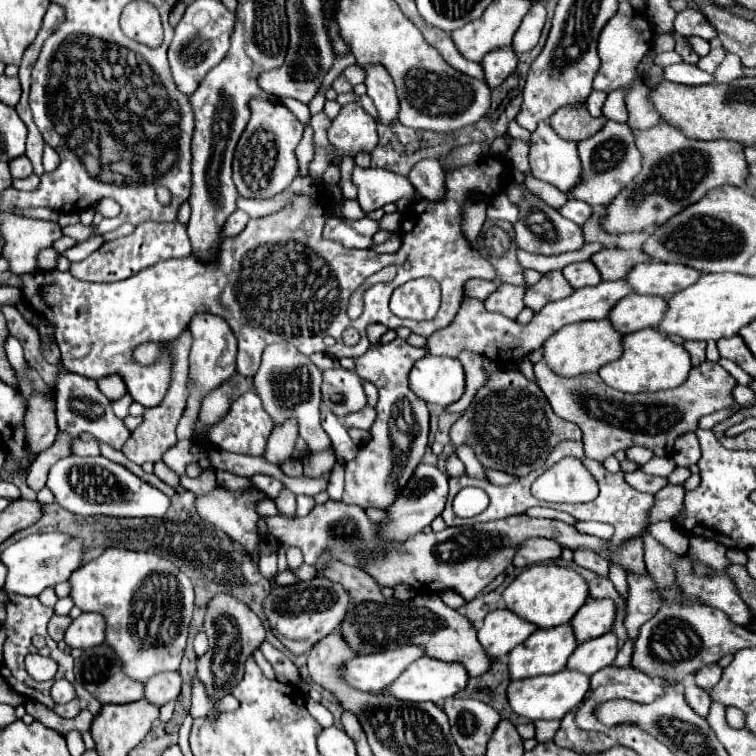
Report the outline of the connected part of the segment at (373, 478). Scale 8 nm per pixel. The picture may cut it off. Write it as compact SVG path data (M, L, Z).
M396 337L386 345L372 345L362 357L356 359L356 373L362 379L372 381L378 387L378 405L376 421L368 429L370 439L360 445L358 455L344 465L346 485L344 485L344 503L366 507L388 507L396 493L406 485L408 477L414 473L416 465L422 461L422 455L428 445L428 409L426 403L416 397L408 387L408 373L418 359L426 353L424 349L408 345L404 339Z

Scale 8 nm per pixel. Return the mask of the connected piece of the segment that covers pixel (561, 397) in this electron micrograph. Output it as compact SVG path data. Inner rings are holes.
M544 361L534 365L534 373L540 389L548 397L556 415L576 423L582 429L586 457L598 463L604 463L604 459L610 457L614 451L632 445L648 447L656 457L666 457L672 453L678 435L696 431L700 417L734 405L732 397L732 391L736 387L734 377L718 363L710 361L692 367L688 379L676 389L660 393L638 393L638 395L628 395L610 389L600 379L598 373L588 373L572 379L560 377L552 373Z

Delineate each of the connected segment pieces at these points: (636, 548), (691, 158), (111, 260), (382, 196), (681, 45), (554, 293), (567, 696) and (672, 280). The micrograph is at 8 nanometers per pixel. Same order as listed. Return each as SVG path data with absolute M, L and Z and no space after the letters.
M666 485L664 489L660 489L656 495L654 495L654 505L650 507L650 511L646 513L646 529L642 531L642 536L632 538L631 540L624 541L620 547L616 549L608 549L610 543L600 539L600 537L594 537L594 535L584 535L580 533L574 525L566 525L566 523L560 523L560 521L552 521L552 519L532 519L528 515L514 515L514 517L506 517L506 519L500 519L500 521L488 521L488 523L476 523L476 525L464 525L464 527L448 527L440 533L418 533L416 537L410 537L404 545L400 545L400 549L392 549L392 553L388 553L388 557L380 557L380 561L368 561L368 565L364 565L364 571L370 573L376 583L380 587L398 587L398 585L408 585L416 591L430 591L426 587L432 587L434 585L434 593L442 593L442 591L456 591L460 593L466 601L472 601L496 575L500 575L508 565L512 565L512 559L516 555L516 551L520 549L520 545L528 539L538 539L538 537L546 537L546 539L554 539L558 541L562 547L568 547L568 549L592 549L594 553L600 553L604 559L620 565L625 571L631 571L632 573L642 574L646 573L644 569L644 549L643 541L641 537L644 537L648 533L648 527L652 523L658 523L658 521L676 521L682 511L684 511L684 487L682 485Z
M660 121L660 125L634 131L636 147L644 153L642 171L636 175L632 185L624 187L618 197L608 205L606 217L602 221L608 233L626 233L626 231L646 231L652 225L664 223L668 217L676 215L688 203L700 201L710 189L720 185L744 187L750 175L748 163L744 159L744 147L736 141L716 139L716 141L696 141L684 137L678 129Z
M148 221L144 225L138 225L132 235L104 243L100 249L96 249L84 261L72 263L70 273L82 281L114 283L114 281L124 281L124 279L136 275L138 271L156 265L158 261L188 257L190 251L192 249L190 249L190 241L188 241L184 223L178 223L178 221L174 221L174 223L152 223L152 221Z
M356 167L352 181L358 187L358 203L364 213L380 209L386 203L394 203L398 199L412 199L416 193L408 177L380 167Z
M670 31L670 35L674 37L674 41L676 41L676 51L682 55L682 59L694 65L700 57L698 57L698 53L690 47L690 43L684 43L684 39L686 39L686 37L684 37L684 35L678 35L676 31Z
M550 271L546 275L542 275L542 279L526 289L524 295L524 303L528 307L532 307L534 311L538 311L540 307L544 307L548 301L558 301L564 299L572 293L574 289L564 281L564 275L560 271Z
M564 669L562 673L554 673L554 675L540 675L540 677L510 681L510 685L506 689L506 695L508 695L508 703L510 703L512 711L520 717L526 717L530 721L538 721L538 719L560 721L568 711L578 707L578 703L586 695L588 687L590 687L590 677L588 675Z
M648 261L632 267L624 279L638 295L658 295L668 299L672 293L692 285L698 275L700 271L688 265Z

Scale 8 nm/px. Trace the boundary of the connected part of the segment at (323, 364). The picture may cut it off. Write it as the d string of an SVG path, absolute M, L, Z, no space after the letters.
M316 353L316 355L312 355L310 357L322 371L326 371L326 369L332 369L332 367L340 367L340 363L338 363L338 359L334 359L332 355L328 355L328 353Z

